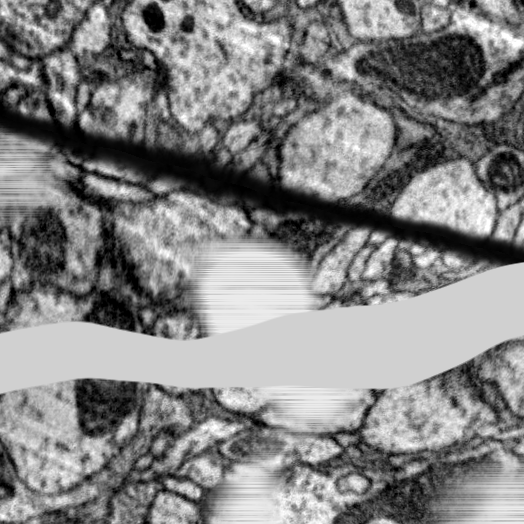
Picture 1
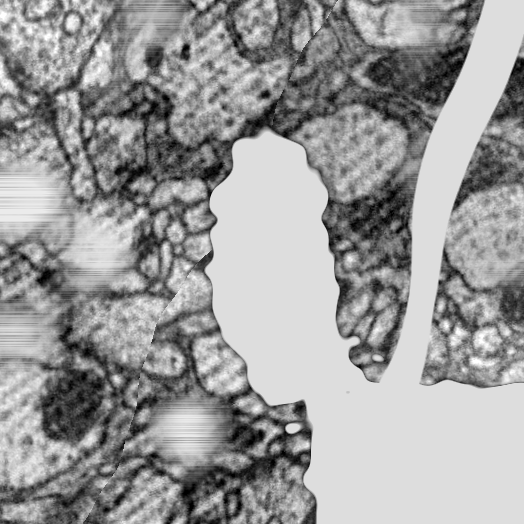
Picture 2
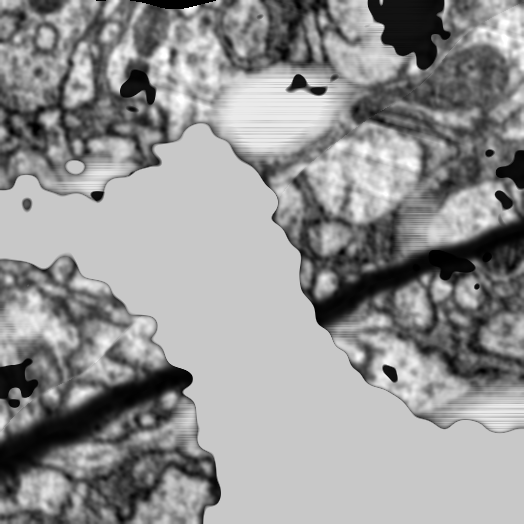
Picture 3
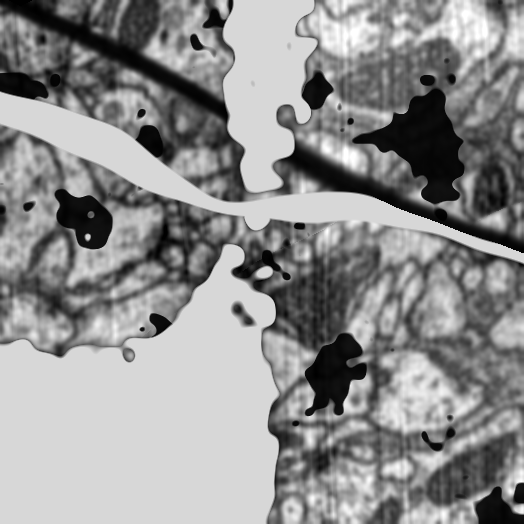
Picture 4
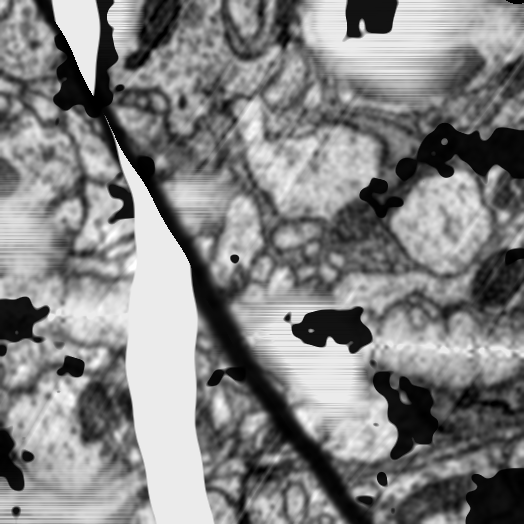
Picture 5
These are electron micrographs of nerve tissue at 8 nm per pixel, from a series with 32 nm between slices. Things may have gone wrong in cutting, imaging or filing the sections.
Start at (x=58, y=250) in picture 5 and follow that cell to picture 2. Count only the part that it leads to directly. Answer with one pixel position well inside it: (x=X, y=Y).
(x=57, y=234)

